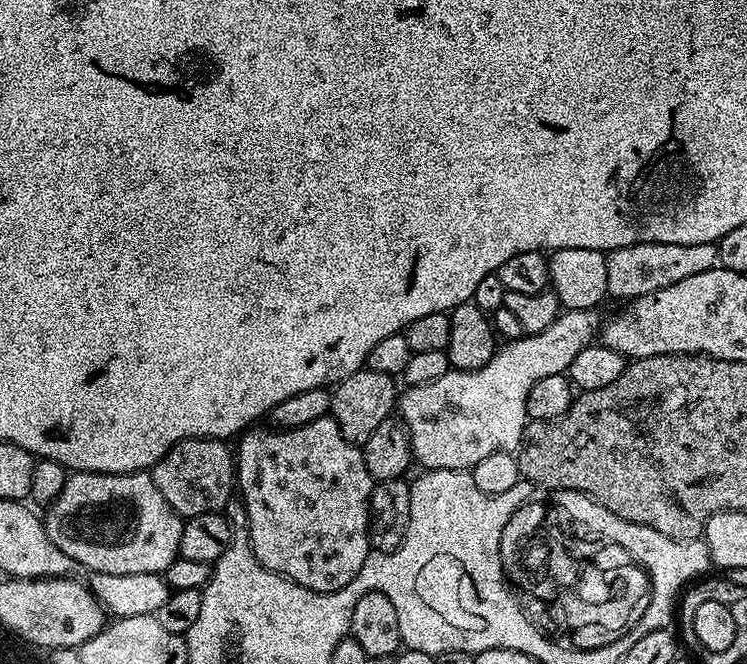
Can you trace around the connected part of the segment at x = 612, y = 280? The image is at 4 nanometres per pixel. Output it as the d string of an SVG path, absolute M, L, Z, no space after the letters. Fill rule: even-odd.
M635 244L622 246L607 253L606 286L608 296L617 296L620 302L631 302L640 296L650 294L654 290L662 290L666 286L674 286L674 282L682 282L684 276L702 274L706 270L717 267L718 248L716 244L699 244L698 246L674 246L673 244Z

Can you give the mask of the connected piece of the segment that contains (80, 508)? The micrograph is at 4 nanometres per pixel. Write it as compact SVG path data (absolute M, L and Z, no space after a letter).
M147 471L127 472L126 474L102 474L101 472L72 472L68 477L66 486L62 486L62 494L54 498L52 503L47 505L43 513L44 529L46 534L50 534L50 542L62 550L70 558L74 558L81 569L88 568L89 573L101 572L102 574L154 574L163 573L174 562L180 554L180 535L184 529L184 520L175 510L162 498L158 486L154 486L151 475Z

